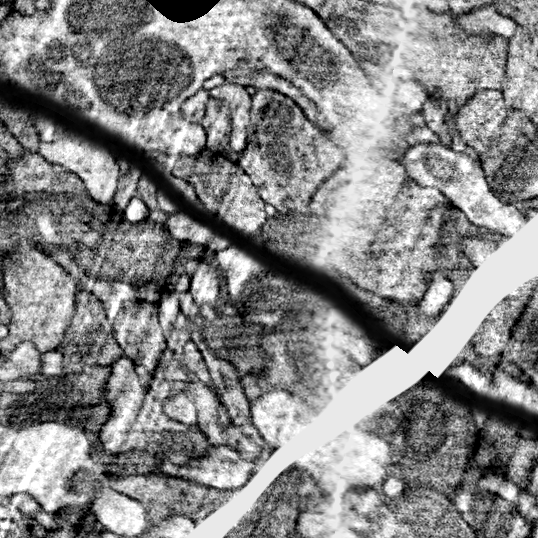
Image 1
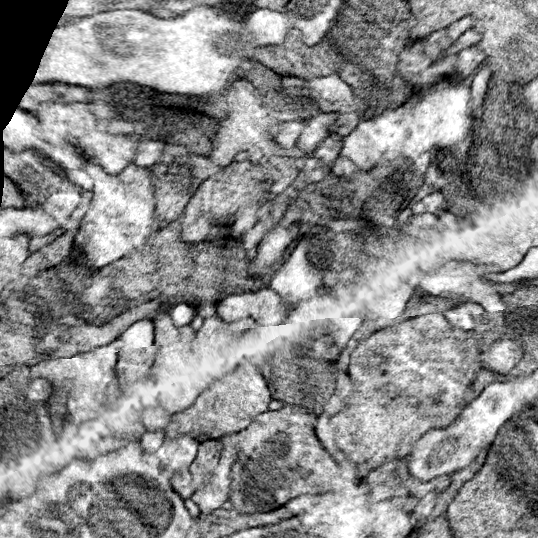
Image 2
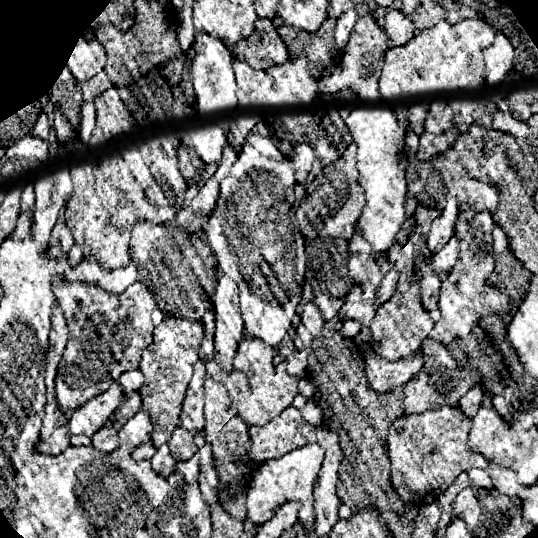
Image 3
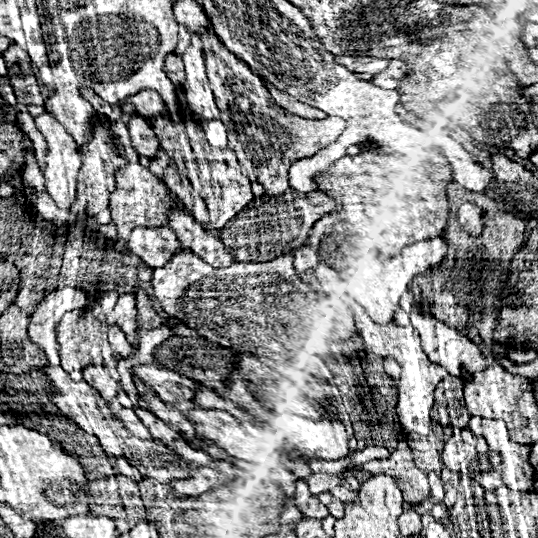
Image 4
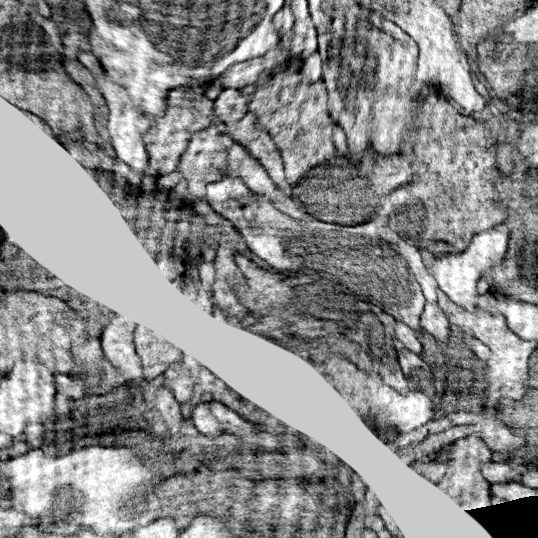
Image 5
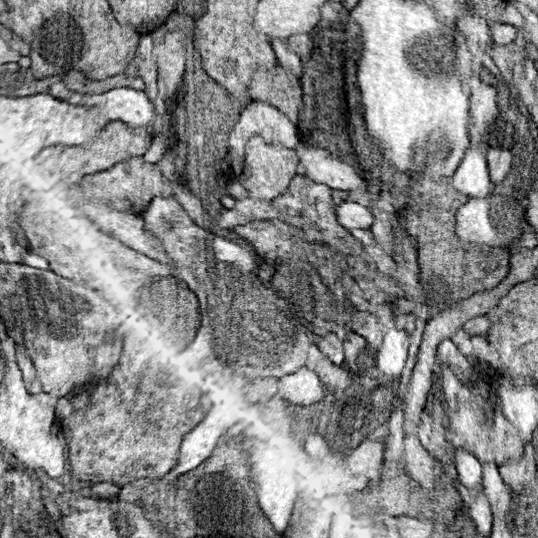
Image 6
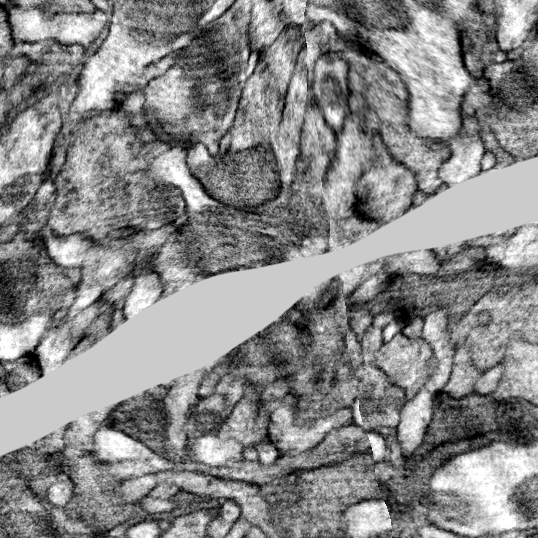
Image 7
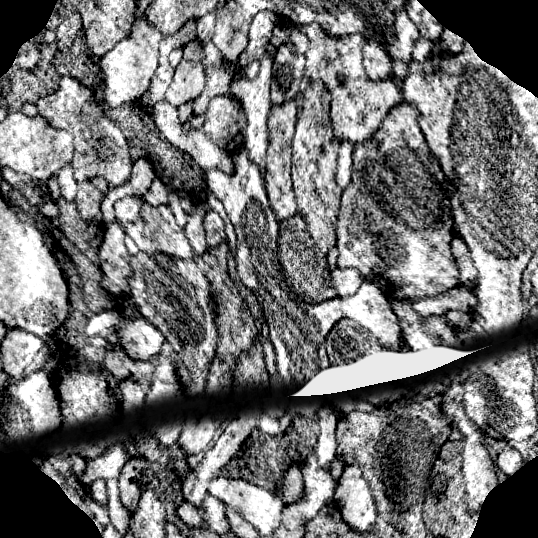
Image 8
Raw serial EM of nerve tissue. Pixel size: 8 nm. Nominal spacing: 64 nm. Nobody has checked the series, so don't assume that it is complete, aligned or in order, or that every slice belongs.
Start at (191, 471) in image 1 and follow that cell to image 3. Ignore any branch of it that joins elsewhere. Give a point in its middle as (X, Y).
(471, 190)

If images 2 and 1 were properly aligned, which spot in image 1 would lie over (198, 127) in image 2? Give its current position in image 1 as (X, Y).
(90, 393)

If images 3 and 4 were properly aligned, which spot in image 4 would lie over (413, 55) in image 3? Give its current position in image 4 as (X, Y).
(391, 525)

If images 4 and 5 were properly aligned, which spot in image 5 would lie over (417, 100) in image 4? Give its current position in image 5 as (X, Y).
(466, 34)

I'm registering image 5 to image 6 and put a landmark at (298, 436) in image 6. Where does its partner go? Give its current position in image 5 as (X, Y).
(475, 336)

